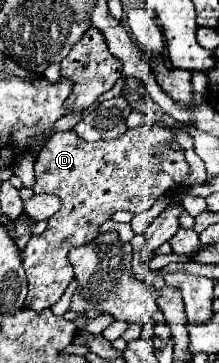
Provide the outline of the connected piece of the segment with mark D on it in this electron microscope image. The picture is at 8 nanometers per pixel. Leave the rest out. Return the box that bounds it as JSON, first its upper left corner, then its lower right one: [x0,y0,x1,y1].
[21,119,189,311]

